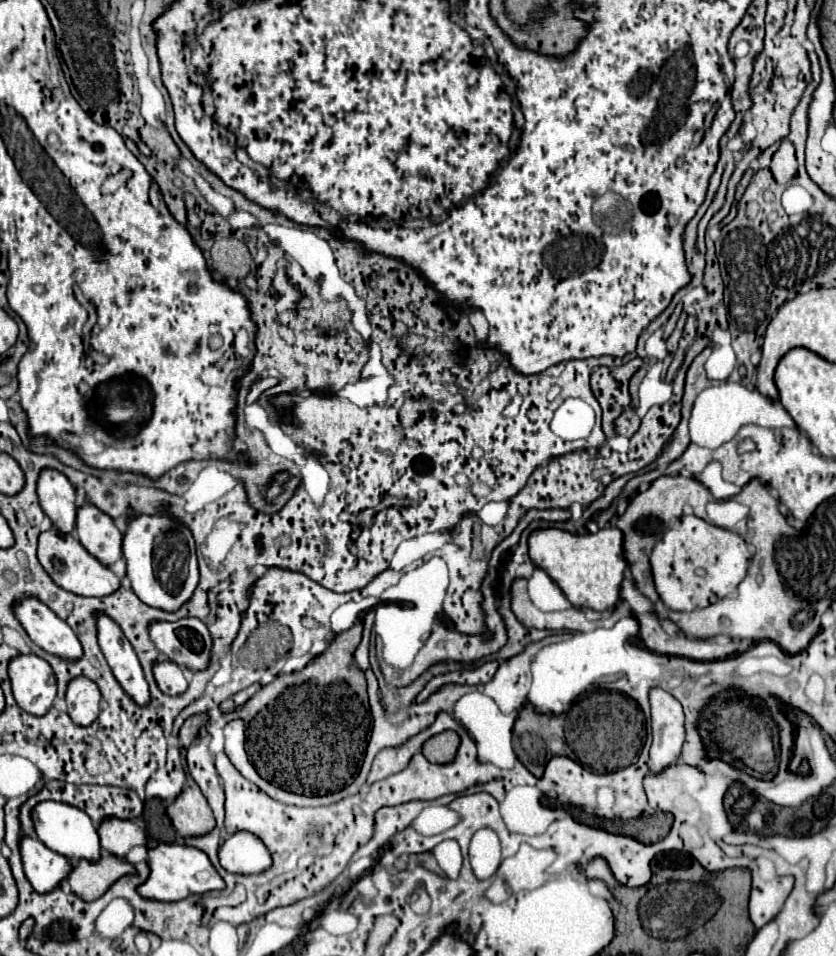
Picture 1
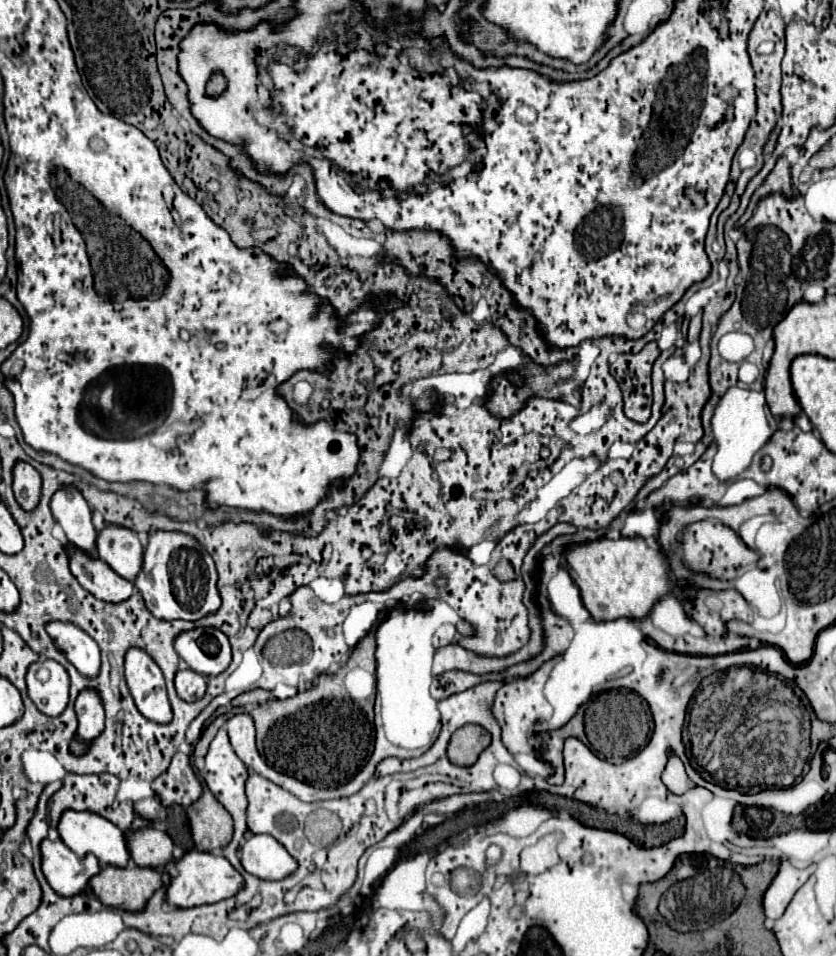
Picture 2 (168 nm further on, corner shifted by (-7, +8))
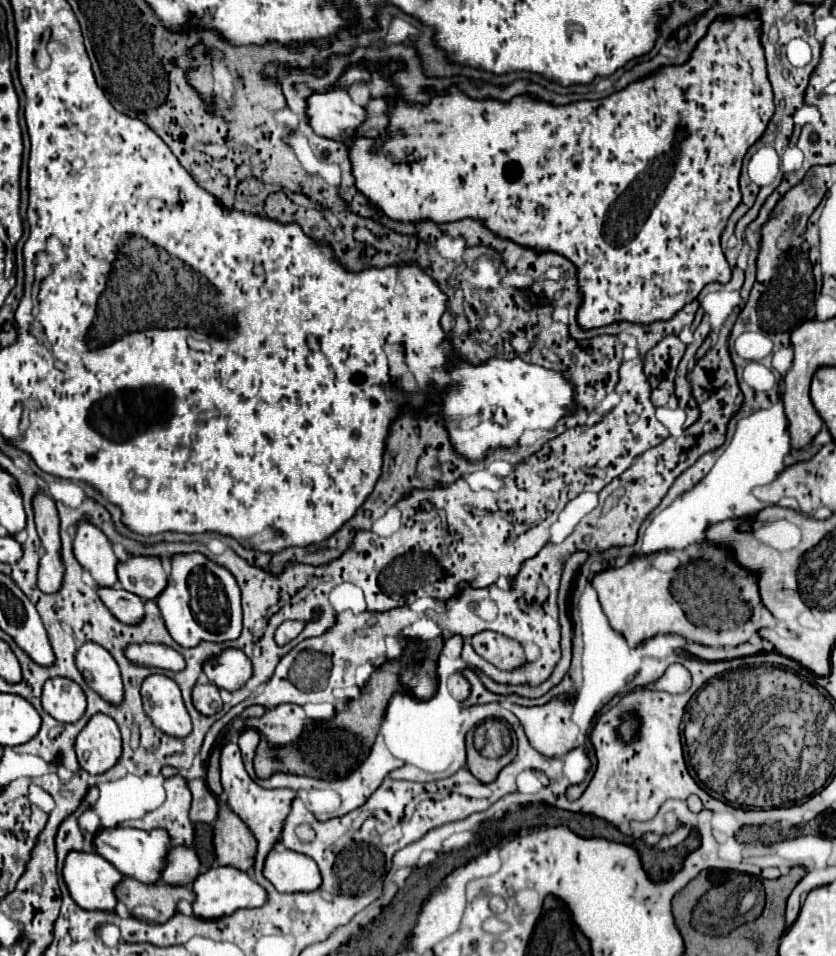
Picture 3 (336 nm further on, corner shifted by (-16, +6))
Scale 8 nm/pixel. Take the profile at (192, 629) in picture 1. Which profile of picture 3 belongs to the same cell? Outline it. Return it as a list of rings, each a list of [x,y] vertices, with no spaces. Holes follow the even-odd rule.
[[[226,649],[204,663],[204,673],[216,687],[236,691],[250,679],[252,663],[242,651]]]

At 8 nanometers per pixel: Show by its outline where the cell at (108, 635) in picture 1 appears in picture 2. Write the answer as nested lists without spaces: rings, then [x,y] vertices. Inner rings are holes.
[[[129,649],[125,657],[125,679],[137,709],[147,719],[167,725],[173,719],[161,669],[141,649]]]

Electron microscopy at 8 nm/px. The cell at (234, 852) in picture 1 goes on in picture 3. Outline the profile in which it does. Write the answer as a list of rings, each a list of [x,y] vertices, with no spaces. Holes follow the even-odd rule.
[[[272,849],[264,861],[264,877],[280,893],[314,891],[320,887],[320,871],[308,855],[282,849]]]

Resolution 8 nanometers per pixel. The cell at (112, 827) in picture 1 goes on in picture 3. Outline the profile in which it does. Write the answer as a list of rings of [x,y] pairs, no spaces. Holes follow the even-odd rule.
[[[172,847],[168,851],[168,863],[164,863],[164,871],[160,873],[160,881],[168,885],[190,885],[198,877],[200,861],[192,847]]]

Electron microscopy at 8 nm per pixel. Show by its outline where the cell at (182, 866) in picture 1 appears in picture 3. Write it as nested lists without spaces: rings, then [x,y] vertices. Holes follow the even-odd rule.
[[[210,867],[206,873],[200,873],[196,877],[196,883],[192,883],[192,889],[196,893],[196,899],[192,903],[194,915],[202,919],[218,919],[224,915],[234,913],[242,907],[260,907],[266,901],[266,891],[248,875],[246,871],[240,871],[236,867]]]

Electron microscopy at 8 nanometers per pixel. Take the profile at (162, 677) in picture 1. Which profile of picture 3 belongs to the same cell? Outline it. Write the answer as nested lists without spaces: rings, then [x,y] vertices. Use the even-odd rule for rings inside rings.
[[[196,683],[194,691],[192,691],[192,701],[194,701],[194,707],[202,713],[202,715],[212,715],[216,711],[220,711],[222,707],[222,699],[220,699],[220,693],[218,693],[218,687],[212,685],[212,683]]]

